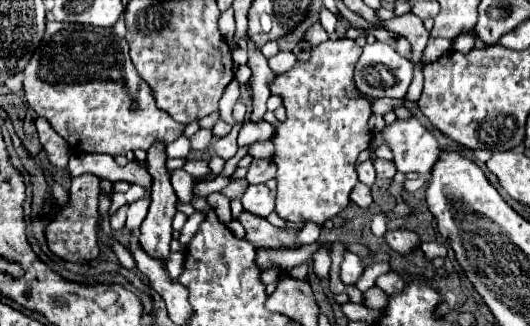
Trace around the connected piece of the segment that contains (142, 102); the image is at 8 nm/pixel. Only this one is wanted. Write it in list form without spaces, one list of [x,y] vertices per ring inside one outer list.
[[[48,21],[46,35],[24,69],[24,95],[28,105],[66,139],[72,151],[108,153],[116,157],[134,149],[146,151],[154,139],[172,143],[184,131],[184,125],[176,123],[166,111],[156,107],[150,87],[134,71],[126,39],[104,27]]]

